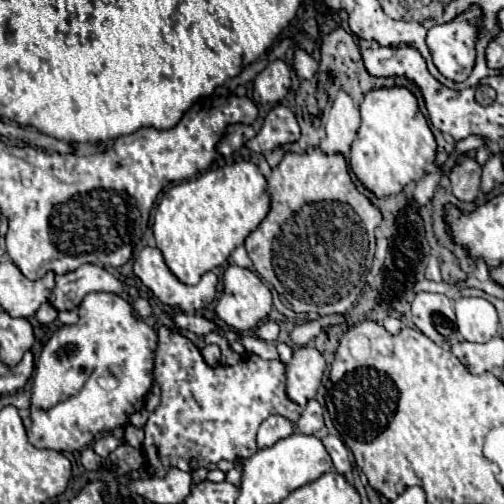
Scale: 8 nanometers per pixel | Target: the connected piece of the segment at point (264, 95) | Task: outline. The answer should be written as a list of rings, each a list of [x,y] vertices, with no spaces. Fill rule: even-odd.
[[[276,59],[268,63],[268,67],[254,79],[254,101],[260,105],[276,105],[280,103],[292,87],[290,79],[290,67],[282,61]]]

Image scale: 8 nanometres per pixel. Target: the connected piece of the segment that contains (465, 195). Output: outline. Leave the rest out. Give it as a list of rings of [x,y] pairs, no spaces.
[[[460,157],[460,161],[450,171],[452,193],[462,201],[474,201],[480,193],[480,175],[482,167],[474,157]]]

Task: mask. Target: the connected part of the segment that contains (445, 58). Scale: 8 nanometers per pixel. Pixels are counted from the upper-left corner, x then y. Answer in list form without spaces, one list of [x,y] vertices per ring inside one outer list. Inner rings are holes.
[[[470,5],[470,9],[464,11],[462,15],[458,15],[454,21],[448,21],[448,23],[442,23],[442,25],[434,25],[428,31],[426,43],[428,43],[428,49],[432,53],[432,61],[434,61],[434,65],[438,67],[438,71],[446,79],[464,81],[472,73],[472,69],[476,65],[474,45],[478,41],[480,31],[482,31],[482,7],[480,5]],[[436,45],[448,45],[448,47],[436,47]]]

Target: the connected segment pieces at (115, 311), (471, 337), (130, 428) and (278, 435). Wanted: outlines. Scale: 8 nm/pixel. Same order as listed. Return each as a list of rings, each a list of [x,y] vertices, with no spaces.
[[[92,293],[84,297],[78,313],[78,323],[58,329],[36,363],[32,424],[27,435],[38,449],[68,453],[86,449],[102,433],[126,425],[130,413],[144,405],[152,387],[152,357],[158,337],[132,315],[130,303],[112,293]]]
[[[460,297],[456,299],[458,331],[466,341],[486,343],[496,337],[500,321],[492,303],[482,297]]]
[[[128,424],[125,427],[123,437],[125,444],[139,448],[141,447],[144,439],[144,431],[142,429],[134,427],[133,425]]]
[[[272,415],[262,423],[262,427],[258,431],[258,447],[266,449],[266,447],[274,445],[276,441],[280,441],[292,433],[294,433],[294,425],[288,419]]]

